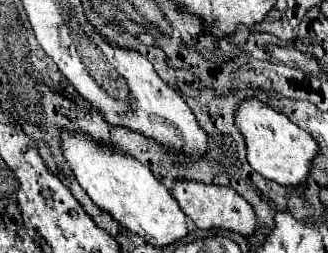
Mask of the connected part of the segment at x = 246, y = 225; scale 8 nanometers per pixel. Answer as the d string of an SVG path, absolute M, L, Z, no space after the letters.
M176 180L172 188L174 200L180 204L182 212L202 230L206 228L224 228L224 230L234 230L244 236L254 234L256 228L256 218L254 210L248 206L248 202L236 194L230 186L214 186L214 184L204 184L204 182L188 182L188 180Z

